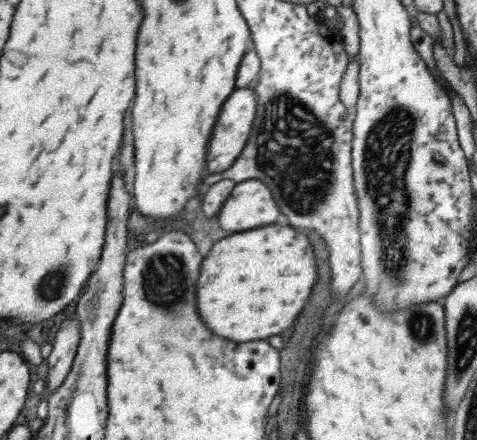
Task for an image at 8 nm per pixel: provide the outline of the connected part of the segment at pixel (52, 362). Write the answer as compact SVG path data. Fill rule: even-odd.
M77 316L65 318L55 334L51 357L47 360L47 387L50 392L57 391L71 372L77 352L81 345L81 321Z

